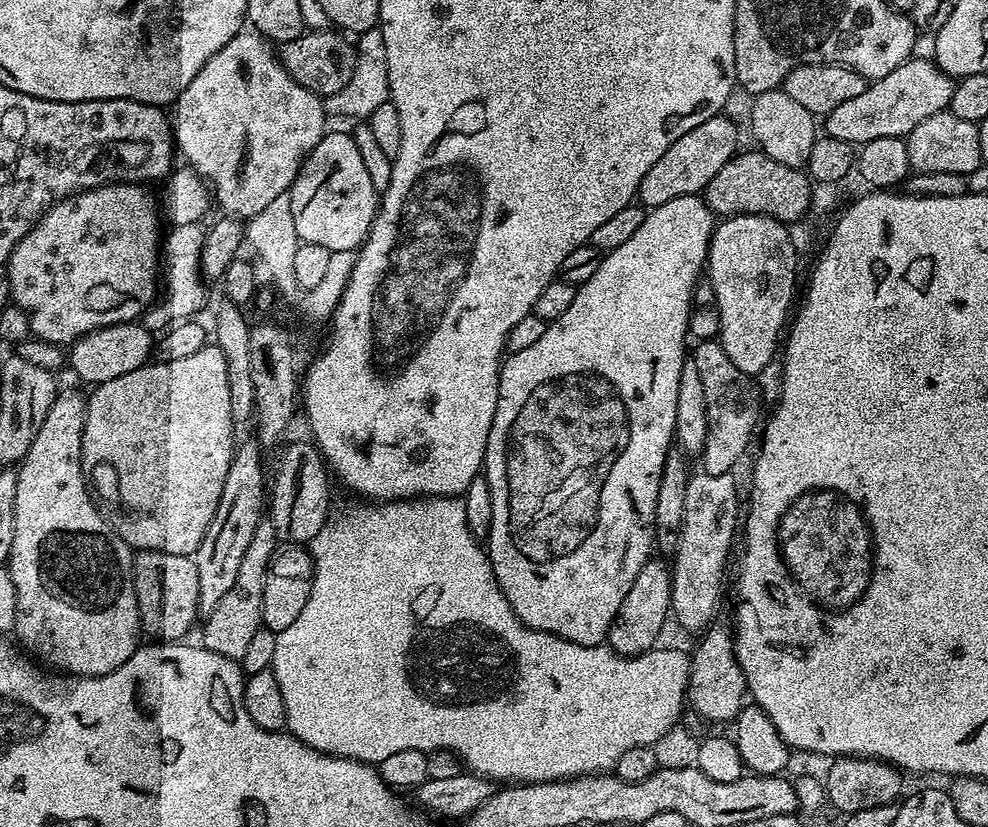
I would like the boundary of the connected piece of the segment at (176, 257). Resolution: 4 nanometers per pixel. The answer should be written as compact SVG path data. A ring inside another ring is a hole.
M191 224L172 228L169 233L162 240L162 295L142 317L144 327L153 334L163 333L173 322L195 317L208 304L204 296L184 296L184 288L194 287L196 279L199 281L202 276L200 251L204 249L205 229Z

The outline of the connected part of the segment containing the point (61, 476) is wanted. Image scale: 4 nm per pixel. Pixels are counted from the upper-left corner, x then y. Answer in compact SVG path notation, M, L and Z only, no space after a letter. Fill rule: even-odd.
M61 387L50 410L46 410L42 430L38 430L34 442L30 442L30 450L26 450L15 469L18 494L14 498L14 546L6 565L18 594L14 636L19 647L49 669L77 678L105 676L118 670L122 662L134 655L142 637L132 581L133 549L113 530L100 511L80 465L87 409L85 393L76 388Z

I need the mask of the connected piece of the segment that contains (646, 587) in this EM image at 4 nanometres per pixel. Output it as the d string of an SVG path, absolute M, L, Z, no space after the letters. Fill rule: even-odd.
M650 558L644 563L644 569L634 578L630 594L622 602L618 614L608 631L607 647L614 649L620 656L635 658L657 647L660 631L664 623L670 620L672 610L672 570L667 563Z

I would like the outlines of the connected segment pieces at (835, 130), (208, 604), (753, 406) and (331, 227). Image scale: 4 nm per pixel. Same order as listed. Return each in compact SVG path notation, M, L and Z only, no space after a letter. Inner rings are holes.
M909 58L902 66L898 66L898 70L890 70L886 78L871 81L862 94L858 94L858 98L850 98L830 110L830 114L822 120L823 135L842 138L842 142L853 146L865 144L874 138L907 138L918 122L926 122L930 114L945 111L952 102L953 77L947 76L936 65L935 59L916 59Z
M255 439L242 440L235 445L230 470L226 470L226 482L222 486L222 498L218 498L218 510L214 510L206 538L202 538L202 546L198 546L196 551L194 559L198 566L198 606L201 617L207 617L229 593L241 569L246 546L254 537L254 530L261 520L265 519L266 476L264 480L264 460L260 455L262 449Z
M719 339L702 340L695 347L696 353L693 353L692 359L698 366L699 377L702 378L708 419L702 468L710 474L726 474L735 469L734 466L743 458L752 435L753 440L757 435L758 425L762 420L760 392L756 389L757 381L738 370L738 366L734 366L734 362L726 358L726 350L722 350Z
M325 131L318 146L304 159L288 196L296 237L303 243L326 246L330 252L359 249L368 238L378 207L378 194L370 183L370 174L347 131Z

